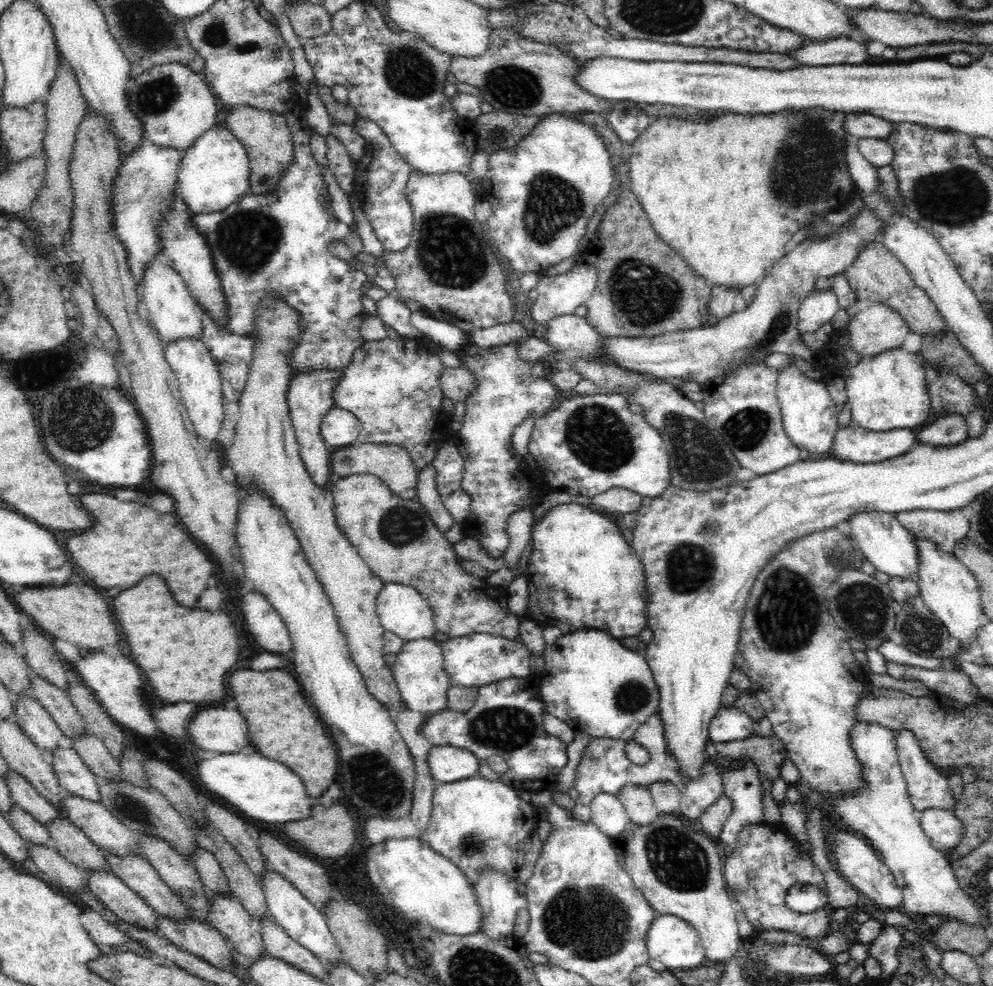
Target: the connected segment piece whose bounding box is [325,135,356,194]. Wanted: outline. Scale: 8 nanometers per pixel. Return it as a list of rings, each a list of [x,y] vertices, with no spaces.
[[[328,135],[325,138],[327,144],[326,158],[328,158],[327,167],[334,174],[340,188],[346,194],[352,194],[355,183],[355,166],[352,165],[352,159],[345,149],[345,146],[335,136]]]

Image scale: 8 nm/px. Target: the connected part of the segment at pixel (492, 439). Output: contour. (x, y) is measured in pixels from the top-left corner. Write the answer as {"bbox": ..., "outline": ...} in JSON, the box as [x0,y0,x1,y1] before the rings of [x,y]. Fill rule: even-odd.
{"bbox":[453,344,558,558],"outline":[[[468,344],[464,346],[467,351],[461,362],[461,366],[475,374],[475,389],[469,392],[465,398],[466,406],[464,418],[461,420],[461,429],[454,434],[453,439],[456,442],[460,456],[464,459],[464,472],[461,481],[461,489],[465,490],[471,498],[469,516],[462,523],[466,531],[465,535],[480,541],[484,551],[492,558],[501,558],[509,543],[509,534],[506,532],[508,517],[515,510],[521,509],[524,505],[532,506],[540,504],[542,497],[551,492],[550,488],[532,478],[530,471],[520,469],[520,463],[510,452],[512,443],[512,433],[514,428],[522,424],[523,420],[533,414],[535,418],[544,416],[550,411],[558,389],[551,383],[549,374],[544,372],[541,362],[530,364],[524,362],[519,356],[517,347],[514,344],[503,346],[492,346],[480,350],[477,346]]]}

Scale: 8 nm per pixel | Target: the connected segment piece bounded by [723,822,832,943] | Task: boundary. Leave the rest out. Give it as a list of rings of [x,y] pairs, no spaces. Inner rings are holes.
[[[762,822],[743,827],[738,834],[738,846],[726,859],[723,873],[735,904],[746,913],[758,932],[772,929],[790,931],[802,935],[806,943],[815,943],[830,933],[832,912],[829,910],[832,908],[828,904],[826,909],[822,907],[806,914],[797,914],[786,905],[786,892],[797,882],[817,886],[826,896],[827,890],[824,874],[816,867],[809,854],[799,852],[797,846],[789,841],[781,824],[766,825]]]

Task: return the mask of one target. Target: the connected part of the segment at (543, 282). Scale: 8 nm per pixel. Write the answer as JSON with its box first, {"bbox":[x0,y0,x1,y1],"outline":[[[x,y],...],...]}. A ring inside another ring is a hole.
{"bbox":[527,264,598,333],"outline":[[[582,264],[574,266],[566,274],[558,274],[558,276],[546,276],[539,280],[537,291],[538,296],[533,301],[532,308],[528,312],[527,324],[533,333],[544,333],[548,322],[556,316],[564,316],[564,314],[574,314],[578,306],[582,306],[595,290],[598,279],[598,269],[592,265]]]}

